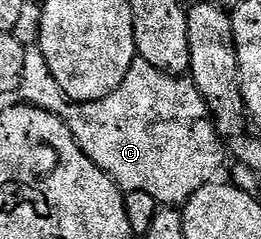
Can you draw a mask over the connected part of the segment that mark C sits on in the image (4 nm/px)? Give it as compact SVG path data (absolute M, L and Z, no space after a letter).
M28 53L25 54L20 73L18 95L24 98L21 100L25 104L41 107L51 115L57 115L70 129L84 156L95 167L102 169L102 173L109 175L121 192L137 191L146 193L160 205L180 205L209 182L212 171L218 167L216 158L220 155L220 147L222 151L222 143L216 140L216 133L208 121L207 108L191 78L179 79L178 76L154 69L154 65L137 57L129 65L122 83L108 95L88 103L75 103L69 102L67 96L58 89L44 58L38 53Z

